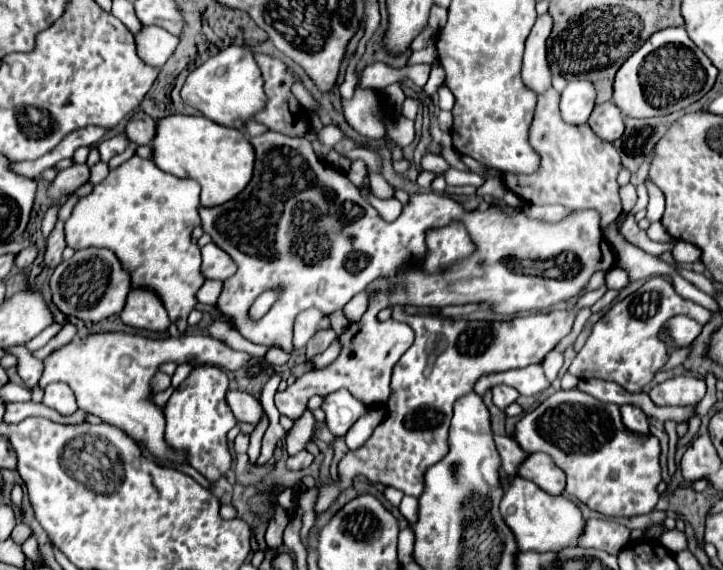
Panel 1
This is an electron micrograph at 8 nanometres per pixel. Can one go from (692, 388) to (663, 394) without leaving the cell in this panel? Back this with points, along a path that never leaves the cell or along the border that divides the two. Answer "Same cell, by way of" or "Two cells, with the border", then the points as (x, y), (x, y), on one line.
Same cell, by way of (677, 386)

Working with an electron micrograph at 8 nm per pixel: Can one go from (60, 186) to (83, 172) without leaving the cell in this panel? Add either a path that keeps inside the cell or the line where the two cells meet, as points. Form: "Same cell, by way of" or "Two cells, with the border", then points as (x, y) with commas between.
Same cell, by way of (74, 180)

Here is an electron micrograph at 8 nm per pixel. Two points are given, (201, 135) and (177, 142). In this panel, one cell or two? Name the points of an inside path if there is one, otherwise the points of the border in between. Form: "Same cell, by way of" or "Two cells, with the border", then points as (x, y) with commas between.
Same cell, by way of (189, 137)

